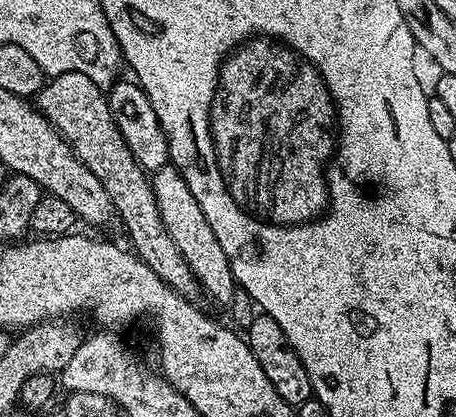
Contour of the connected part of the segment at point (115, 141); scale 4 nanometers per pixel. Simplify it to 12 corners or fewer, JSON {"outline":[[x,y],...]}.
{"outline":[[71,71],[35,104],[111,195],[128,244],[163,283],[199,286],[159,215],[106,90]]}

